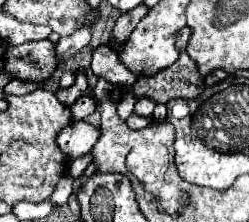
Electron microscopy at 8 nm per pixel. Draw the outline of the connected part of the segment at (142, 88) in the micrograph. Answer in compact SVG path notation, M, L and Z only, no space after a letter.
M185 27L177 37L177 47L181 47L181 57L173 67L159 71L153 77L139 79L131 93L139 97L151 97L155 103L167 103L171 99L197 99L203 91L203 77L199 75L195 61L183 49L189 41L189 29Z

